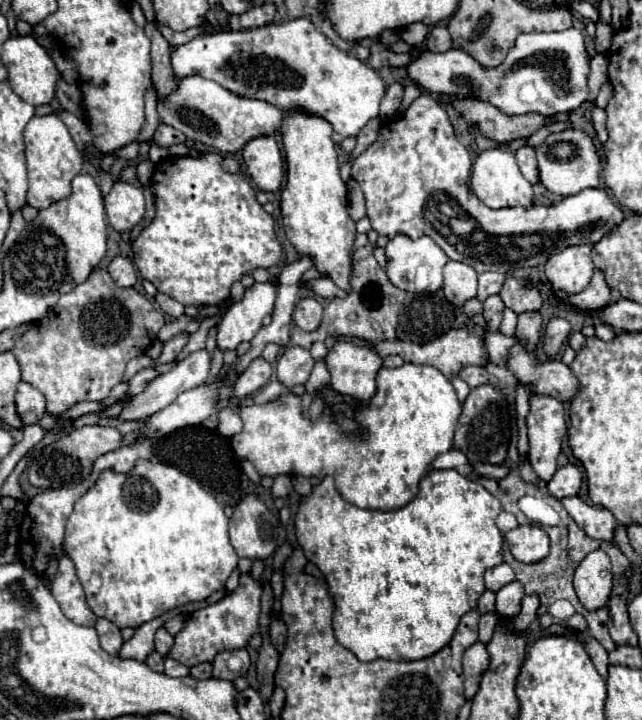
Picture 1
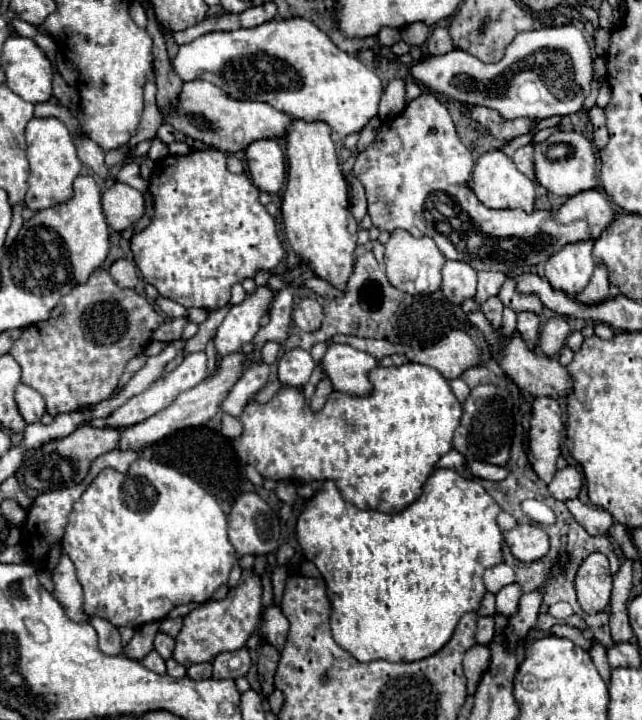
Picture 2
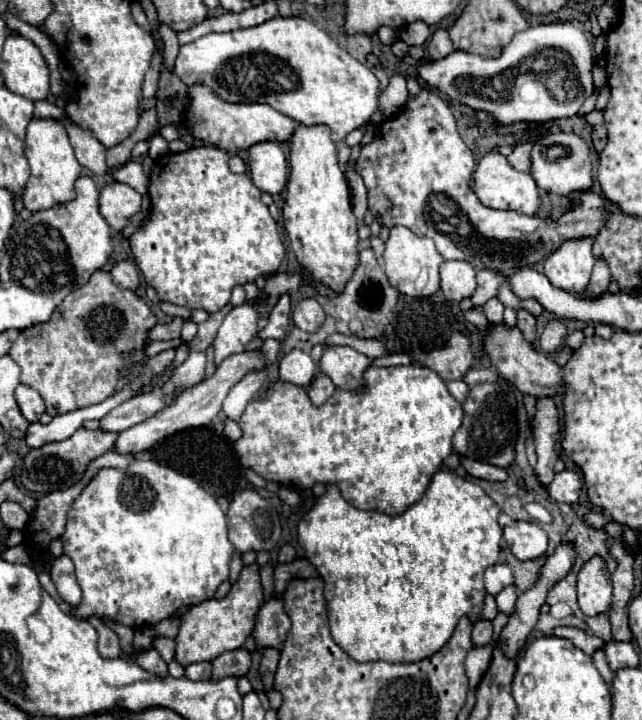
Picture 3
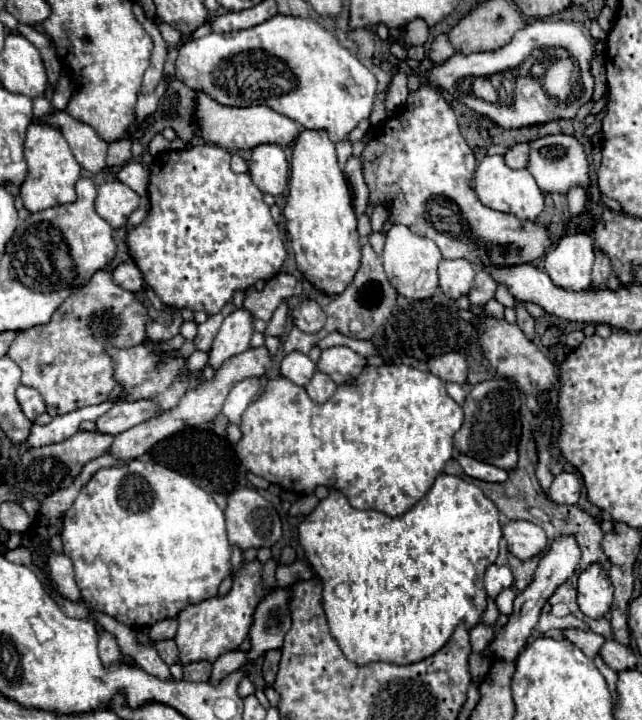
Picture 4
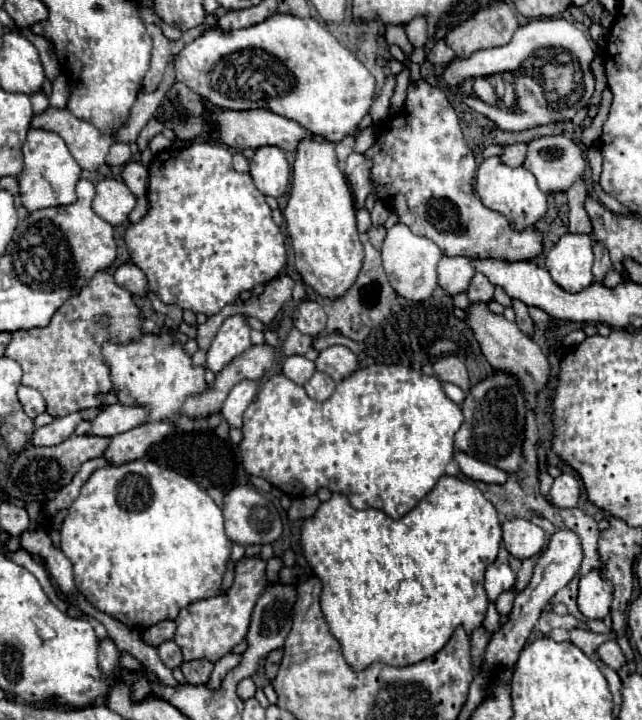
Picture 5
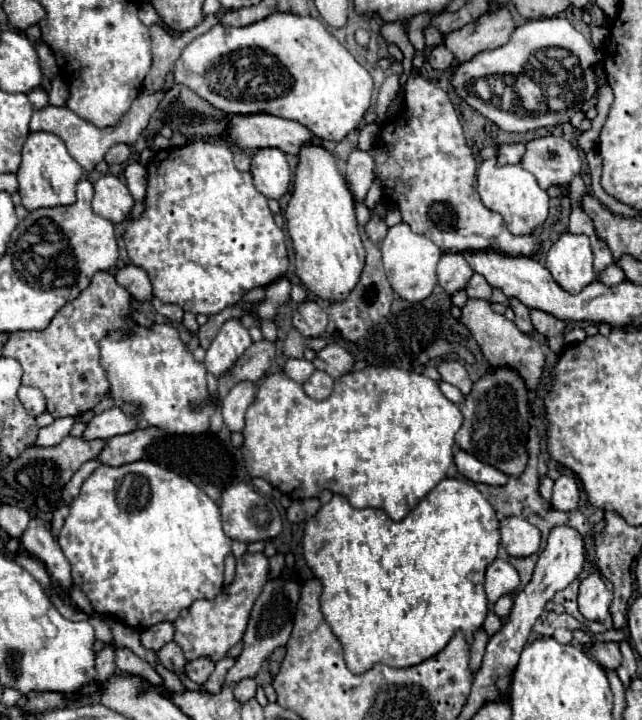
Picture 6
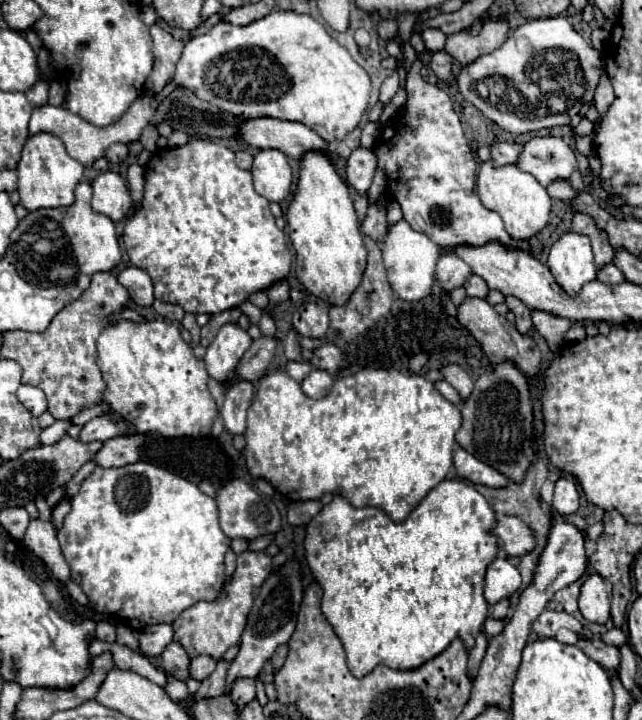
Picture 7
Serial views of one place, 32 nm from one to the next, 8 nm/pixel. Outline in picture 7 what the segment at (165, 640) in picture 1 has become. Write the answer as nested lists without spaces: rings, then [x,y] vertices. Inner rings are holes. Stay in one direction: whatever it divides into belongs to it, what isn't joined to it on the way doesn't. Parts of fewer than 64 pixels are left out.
[[[172,642],[160,656],[160,664],[164,668],[164,672],[168,676],[174,676],[182,682],[186,682],[190,678],[190,656],[186,654],[184,648],[180,648],[180,644]]]

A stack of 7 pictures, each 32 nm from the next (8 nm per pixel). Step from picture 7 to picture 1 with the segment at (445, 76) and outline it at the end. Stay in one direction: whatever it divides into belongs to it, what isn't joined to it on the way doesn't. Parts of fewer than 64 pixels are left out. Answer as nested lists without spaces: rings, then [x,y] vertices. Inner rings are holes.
[[[432,28],[426,36],[426,48],[430,52],[448,52],[452,48],[452,38],[446,28]]]

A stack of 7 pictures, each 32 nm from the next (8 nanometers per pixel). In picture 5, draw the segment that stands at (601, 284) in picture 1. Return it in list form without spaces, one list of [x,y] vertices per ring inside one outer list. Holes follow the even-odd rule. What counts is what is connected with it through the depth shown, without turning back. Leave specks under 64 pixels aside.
[[[592,236],[592,250],[594,250],[594,280],[602,282],[604,274],[608,272],[608,268],[612,266],[612,260],[608,256],[608,250],[602,244],[596,244],[594,236]]]

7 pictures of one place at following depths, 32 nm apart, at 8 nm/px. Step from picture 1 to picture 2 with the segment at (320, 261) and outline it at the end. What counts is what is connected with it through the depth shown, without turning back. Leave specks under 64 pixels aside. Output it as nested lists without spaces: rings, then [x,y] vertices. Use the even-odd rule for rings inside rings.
[[[294,120],[286,136],[286,142],[288,142],[288,182],[286,182],[284,202],[282,202],[282,218],[284,218],[284,230],[288,242],[294,248],[300,262],[308,264],[308,268],[316,274],[316,278],[330,282],[338,290],[344,290],[352,274],[352,268],[356,264],[358,222],[348,208],[348,184],[338,164],[336,146],[330,138],[330,126],[324,122],[308,124],[302,120]]]

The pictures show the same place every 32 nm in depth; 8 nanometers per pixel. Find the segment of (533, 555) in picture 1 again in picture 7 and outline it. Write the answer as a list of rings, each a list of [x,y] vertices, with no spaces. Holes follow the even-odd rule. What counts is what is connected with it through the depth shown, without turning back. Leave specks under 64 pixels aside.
[[[516,516],[498,518],[492,534],[498,538],[498,548],[502,548],[508,556],[522,556],[534,548],[532,532]]]

